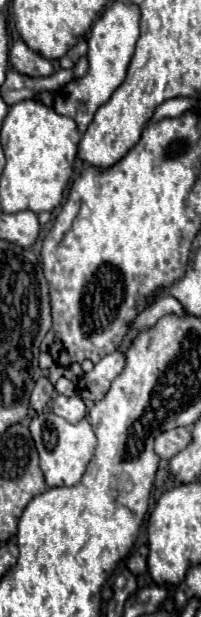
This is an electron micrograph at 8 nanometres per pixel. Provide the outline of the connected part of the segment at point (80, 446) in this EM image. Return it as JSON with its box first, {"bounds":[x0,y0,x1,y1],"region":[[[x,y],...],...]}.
{"bounds":[30,412,96,486],"region":[[[40,412],[30,420],[30,434],[40,454],[40,468],[46,476],[48,486],[74,486],[82,480],[86,466],[96,450],[96,436],[88,420],[70,424],[64,418],[56,416],[54,412]]]}

